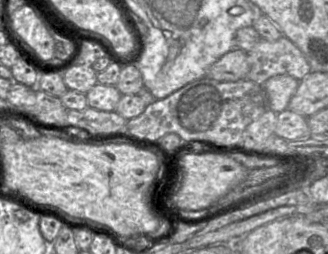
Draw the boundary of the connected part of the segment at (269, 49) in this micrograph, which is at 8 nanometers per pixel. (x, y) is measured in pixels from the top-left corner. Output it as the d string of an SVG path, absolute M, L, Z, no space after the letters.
M287 37L277 41L261 39L250 51L247 79L259 85L275 75L289 75L298 81L311 72L302 51Z

